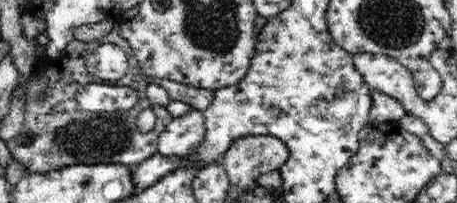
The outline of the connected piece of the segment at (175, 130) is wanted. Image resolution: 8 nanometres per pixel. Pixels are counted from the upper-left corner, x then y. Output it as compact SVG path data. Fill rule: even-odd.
M190 108L186 115L171 120L158 139L158 154L186 157L191 149L200 145L206 132L203 112Z

